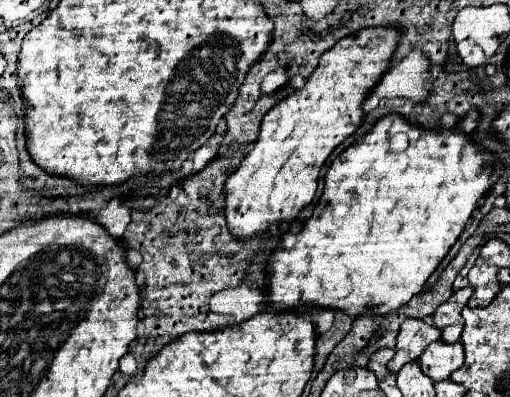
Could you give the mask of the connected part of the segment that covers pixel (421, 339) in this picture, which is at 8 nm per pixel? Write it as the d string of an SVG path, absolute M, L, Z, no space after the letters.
M405 319L401 323L399 335L397 335L397 347L395 347L395 357L389 361L387 369L391 373L397 373L405 363L417 361L423 349L441 339L439 329L427 321L427 319Z

